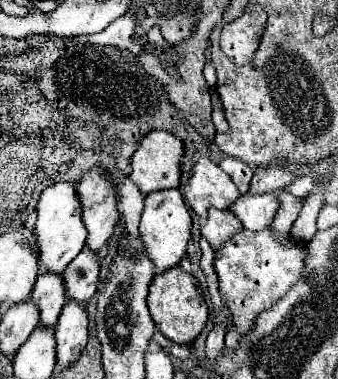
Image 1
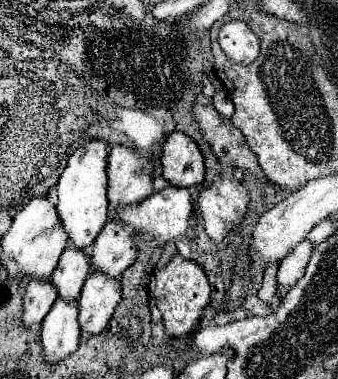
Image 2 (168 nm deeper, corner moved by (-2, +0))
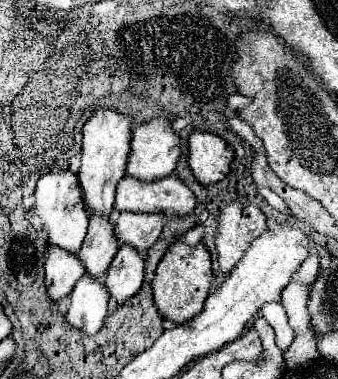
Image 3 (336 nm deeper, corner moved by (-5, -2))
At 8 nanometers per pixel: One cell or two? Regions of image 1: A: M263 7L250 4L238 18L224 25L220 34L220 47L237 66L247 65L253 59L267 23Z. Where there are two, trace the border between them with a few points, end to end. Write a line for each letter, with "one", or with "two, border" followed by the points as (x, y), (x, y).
A: one

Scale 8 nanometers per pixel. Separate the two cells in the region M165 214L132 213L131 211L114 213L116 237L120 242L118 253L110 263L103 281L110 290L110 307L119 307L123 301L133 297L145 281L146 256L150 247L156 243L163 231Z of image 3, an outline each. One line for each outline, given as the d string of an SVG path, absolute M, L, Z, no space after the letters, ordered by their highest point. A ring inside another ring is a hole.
M131 211L114 213L115 232L120 244L129 243L135 249L147 254L163 231L165 214L132 213Z
M129 243L120 244L103 281L110 290L110 307L119 307L133 297L145 281L146 256Z

